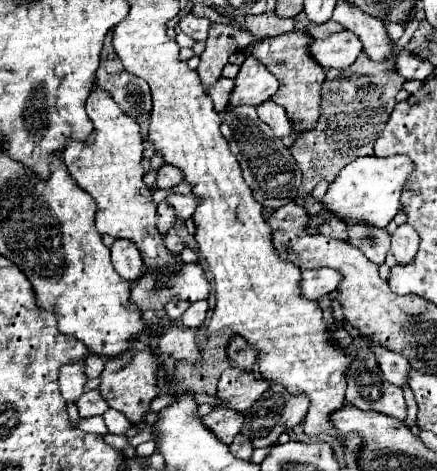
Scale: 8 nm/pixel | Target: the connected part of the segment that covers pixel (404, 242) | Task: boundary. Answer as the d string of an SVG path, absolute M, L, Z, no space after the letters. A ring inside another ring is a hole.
M406 222L396 228L392 234L392 254L396 256L396 262L408 264L414 260L418 252L418 234L416 230Z

